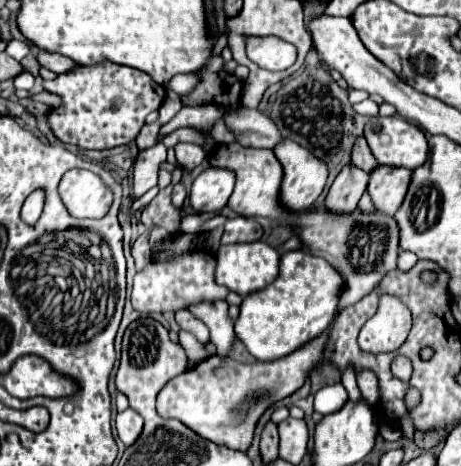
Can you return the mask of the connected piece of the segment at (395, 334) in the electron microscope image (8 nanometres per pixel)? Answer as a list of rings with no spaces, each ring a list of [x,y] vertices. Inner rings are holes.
[[[381,293],[375,317],[369,319],[363,327],[361,347],[369,353],[395,351],[397,347],[403,345],[409,329],[411,329],[411,317],[405,305],[401,305],[397,297]]]

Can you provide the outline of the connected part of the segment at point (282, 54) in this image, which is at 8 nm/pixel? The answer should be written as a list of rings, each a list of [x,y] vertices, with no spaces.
[[[257,37],[259,43],[245,43],[247,57],[263,69],[279,71],[295,63],[295,49],[279,37]]]

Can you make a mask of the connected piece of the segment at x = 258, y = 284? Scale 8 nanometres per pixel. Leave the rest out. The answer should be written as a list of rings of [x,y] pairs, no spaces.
[[[257,241],[257,243],[235,243],[235,245],[221,245],[217,249],[217,271],[215,279],[219,285],[225,285],[229,291],[235,291],[239,295],[249,295],[253,291],[265,289],[269,283],[273,283],[279,275],[279,261],[281,255],[275,247]]]

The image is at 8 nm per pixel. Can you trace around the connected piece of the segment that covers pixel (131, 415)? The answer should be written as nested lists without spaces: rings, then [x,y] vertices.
[[[129,407],[129,409],[117,413],[115,427],[117,427],[119,439],[121,439],[125,445],[131,445],[131,443],[139,437],[139,433],[141,433],[141,429],[143,429],[143,417]]]

